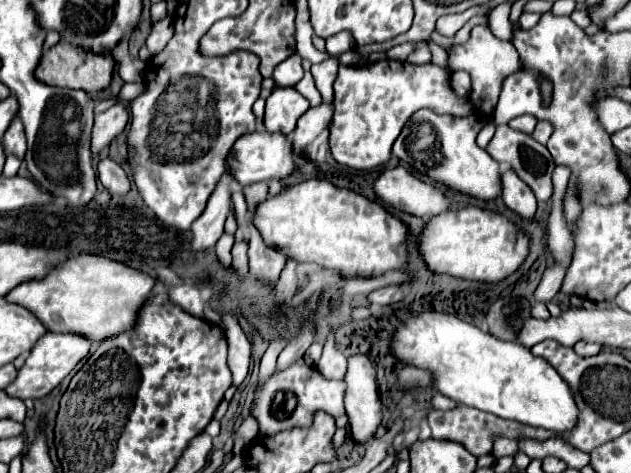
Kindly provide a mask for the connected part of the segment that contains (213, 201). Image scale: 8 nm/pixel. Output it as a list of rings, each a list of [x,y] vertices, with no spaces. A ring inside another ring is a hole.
[[[224,174],[222,180],[218,182],[216,190],[212,192],[206,210],[202,212],[202,216],[192,224],[192,240],[190,240],[190,248],[194,252],[198,250],[208,250],[214,248],[216,242],[220,240],[222,232],[224,232],[224,222],[230,210],[230,184],[234,184],[234,178]]]

